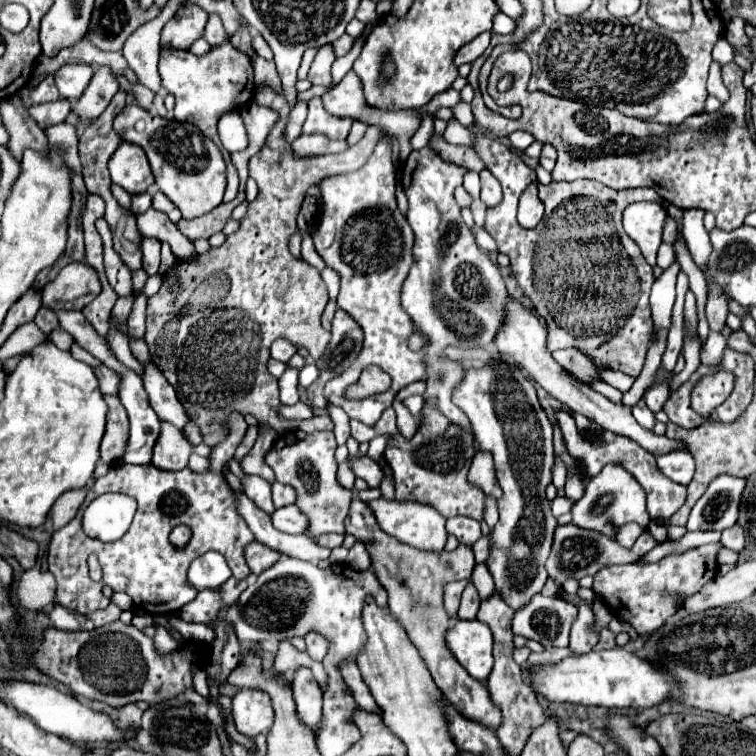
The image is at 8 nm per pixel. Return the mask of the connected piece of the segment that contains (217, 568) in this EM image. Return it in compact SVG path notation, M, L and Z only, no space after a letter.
M207 551L197 557L187 571L187 583L193 589L219 587L225 579L229 579L229 567L223 555L215 551Z

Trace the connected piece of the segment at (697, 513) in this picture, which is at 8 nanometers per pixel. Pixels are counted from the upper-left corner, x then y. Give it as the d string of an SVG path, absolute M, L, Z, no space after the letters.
M721 475L717 477L703 497L691 509L687 531L723 531L733 527L737 521L737 509L741 493L745 489L745 479Z

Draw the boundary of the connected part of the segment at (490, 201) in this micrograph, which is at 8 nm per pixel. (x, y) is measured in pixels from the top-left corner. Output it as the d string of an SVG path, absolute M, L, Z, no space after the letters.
M483 169L481 173L481 201L487 205L487 207L495 207L501 203L503 195L501 195L501 185L499 181L491 175L491 171Z

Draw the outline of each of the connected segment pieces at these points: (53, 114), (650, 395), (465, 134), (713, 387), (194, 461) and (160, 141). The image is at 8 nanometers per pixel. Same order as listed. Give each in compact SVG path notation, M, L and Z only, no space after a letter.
M59 99L53 103L43 103L43 105L31 105L29 115L37 121L37 125L45 131L51 125L59 125L67 119L71 113L71 101L69 99Z
M665 381L665 383L661 383L661 385L653 387L653 389L649 389L649 391L645 393L647 407L649 407L653 413L661 411L661 407L663 407L663 403L667 401L669 395L671 395L671 393L669 393L669 381Z
M451 119L451 121L447 123L447 129L445 129L443 137L445 137L445 141L455 143L455 145L469 145L469 143L471 143L469 131L467 131L457 119Z
M719 369L713 375L701 377L697 381L697 385L693 387L691 407L697 413L699 411L713 411L729 397L729 393L733 393L733 385L735 385L733 373L723 371L723 369Z
M191 453L187 467L191 471L195 471L195 473L205 473L205 471L209 471L209 459L207 457L199 457L197 453Z
M127 103L115 115L113 131L123 141L139 145L145 151L159 191L175 203L175 207L183 213L183 219L201 217L221 205L225 191L225 161L215 143L195 125L165 119L135 103Z

